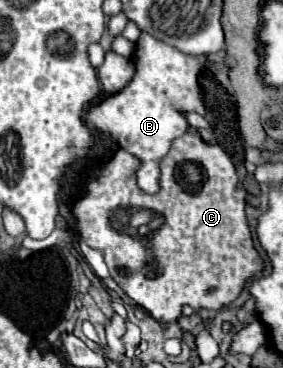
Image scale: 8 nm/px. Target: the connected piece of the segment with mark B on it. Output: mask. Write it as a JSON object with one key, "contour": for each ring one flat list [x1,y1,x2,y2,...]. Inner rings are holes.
{"contour":[[142,34,136,44,136,52,132,62,136,64,136,74,130,84,104,98,100,104,90,108,88,120,96,126,100,134,112,136,122,150,130,150,136,158,142,160,138,168,138,186,154,194,158,192,158,162,170,150,170,142,188,130,188,122,182,116,186,110,194,110,204,114,204,102,198,86,198,72,206,66,206,58,190,58,174,46,168,46,162,40,156,40,150,34]]}

